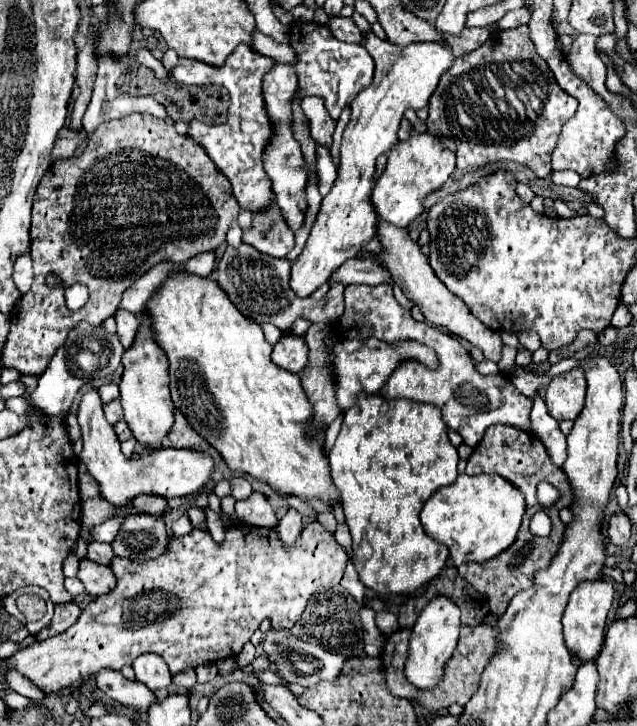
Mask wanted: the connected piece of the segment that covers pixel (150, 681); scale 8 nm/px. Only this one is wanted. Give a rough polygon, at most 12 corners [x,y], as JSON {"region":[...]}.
{"region":[[159,655],[133,661],[135,679],[153,691],[171,685]]}

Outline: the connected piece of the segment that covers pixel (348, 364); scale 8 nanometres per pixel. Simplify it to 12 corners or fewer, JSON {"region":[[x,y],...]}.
{"region":[[415,341],[335,343],[337,405],[377,393],[403,361],[435,369]]}

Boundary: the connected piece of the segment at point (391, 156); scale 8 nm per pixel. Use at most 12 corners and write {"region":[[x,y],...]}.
{"region":[[411,129],[387,153],[371,195],[381,219],[409,227],[449,179],[455,153]]}

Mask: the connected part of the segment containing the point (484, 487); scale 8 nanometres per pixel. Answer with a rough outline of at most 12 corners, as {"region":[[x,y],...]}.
{"region":[[459,475],[421,511],[451,561],[489,561],[525,499],[501,475]]}

